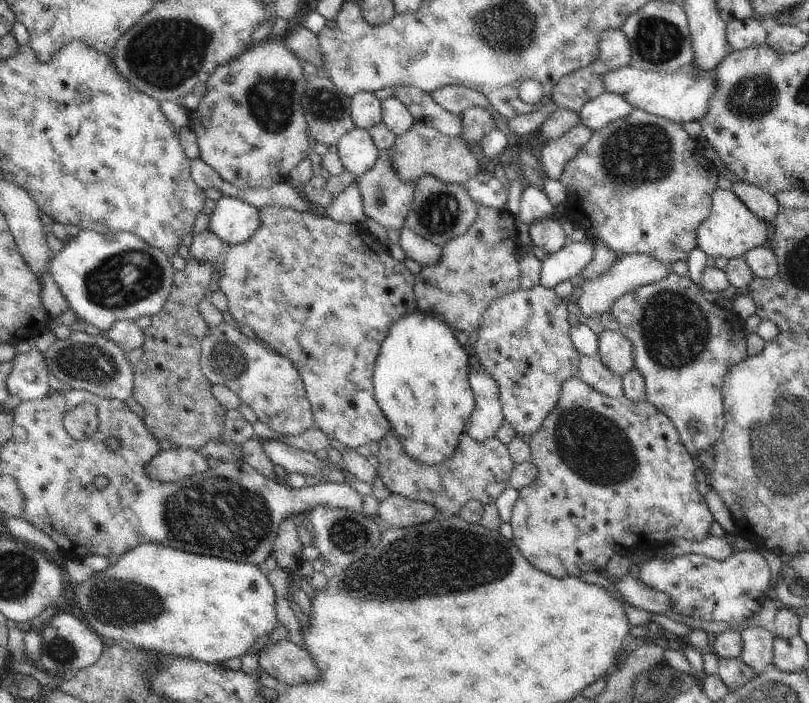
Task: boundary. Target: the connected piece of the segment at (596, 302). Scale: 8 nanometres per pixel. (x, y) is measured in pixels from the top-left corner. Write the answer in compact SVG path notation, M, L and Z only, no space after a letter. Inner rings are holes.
M631 254L622 257L616 261L612 268L608 269L602 276L596 277L594 280L586 281L582 276L578 276L573 281L575 290L578 292L578 300L581 304L581 312L588 318L592 315L602 314L612 306L622 295L627 292L642 288L644 285L650 285L653 282L666 278L668 268L664 267L657 258L647 254Z

